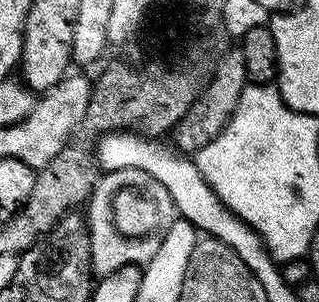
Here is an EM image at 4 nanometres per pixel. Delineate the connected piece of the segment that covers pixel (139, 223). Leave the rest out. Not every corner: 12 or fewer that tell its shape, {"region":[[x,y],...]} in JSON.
{"region":[[143,170],[106,172],[87,202],[92,271],[150,264],[178,217]]}

